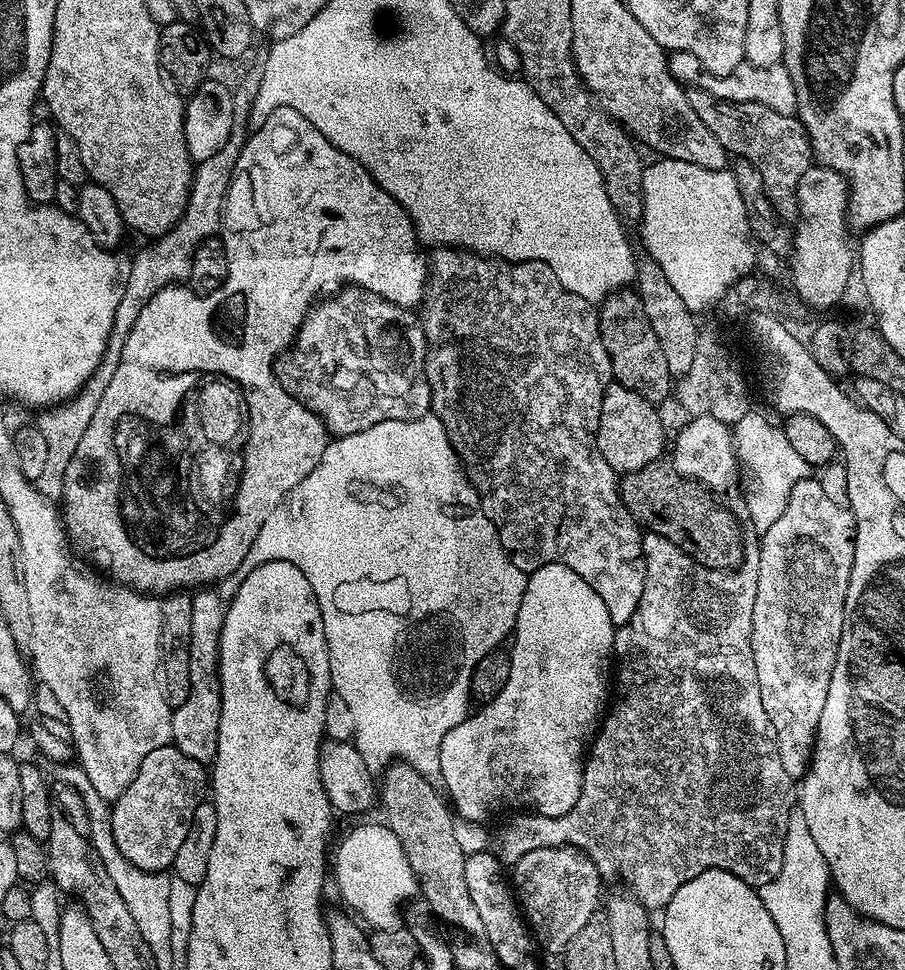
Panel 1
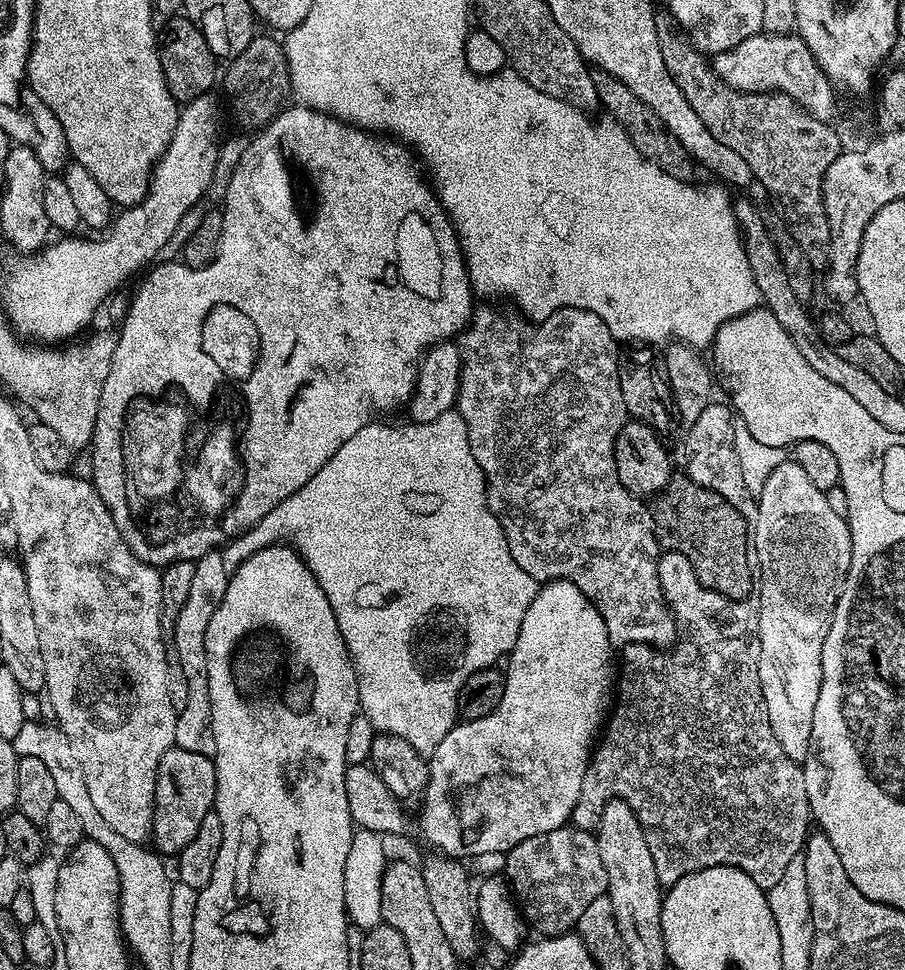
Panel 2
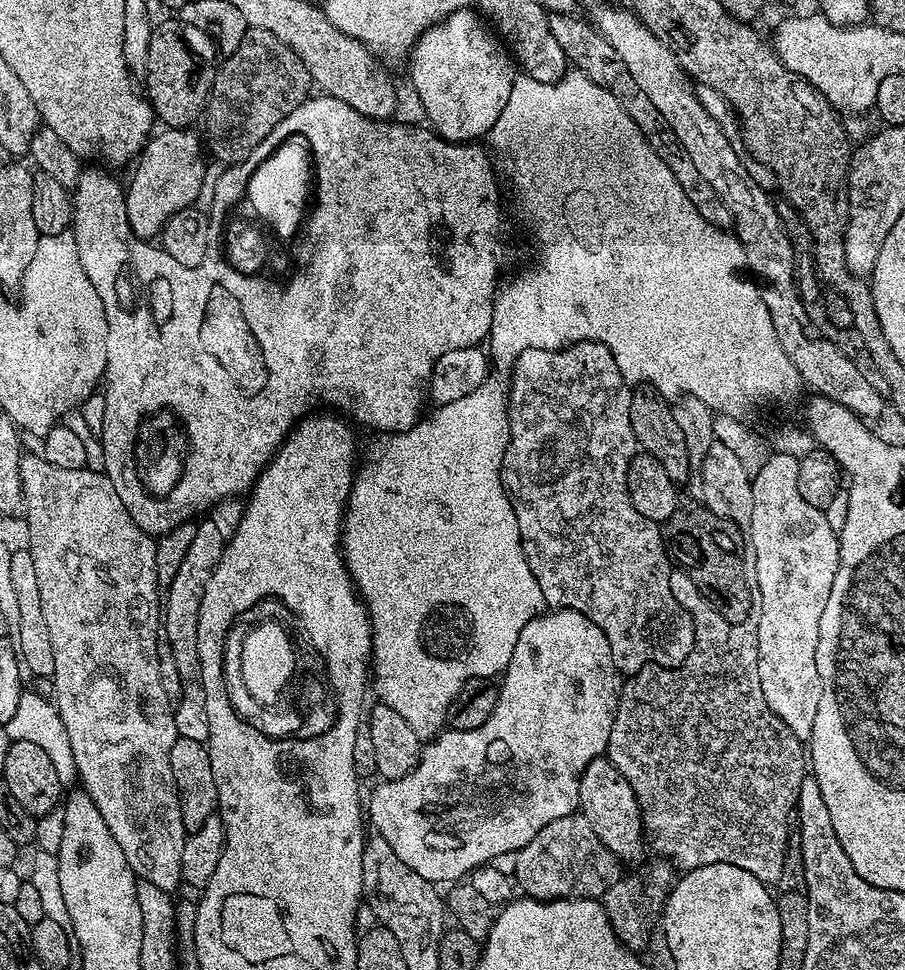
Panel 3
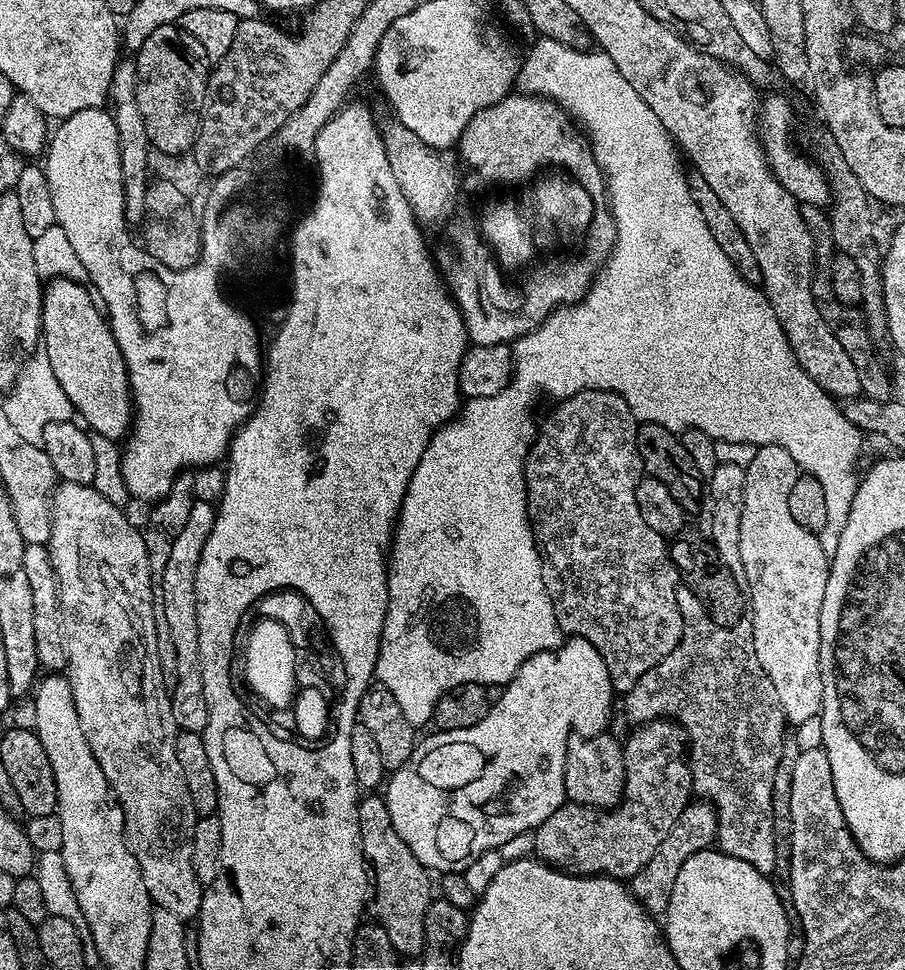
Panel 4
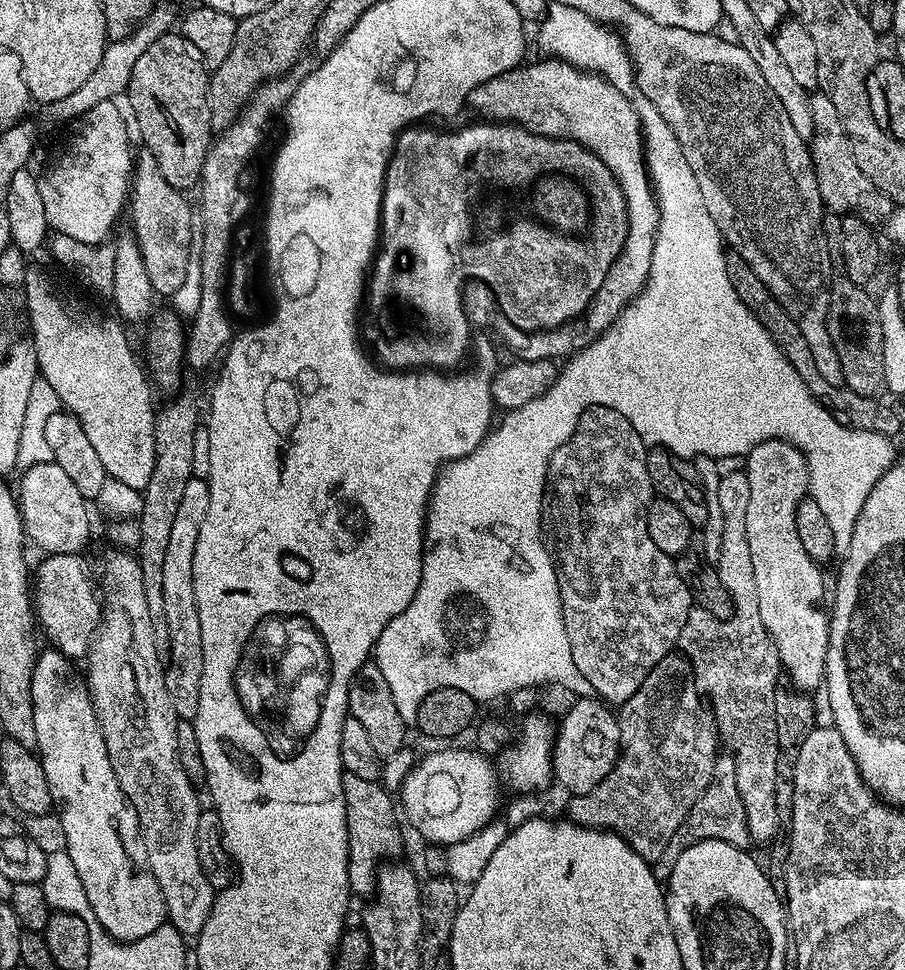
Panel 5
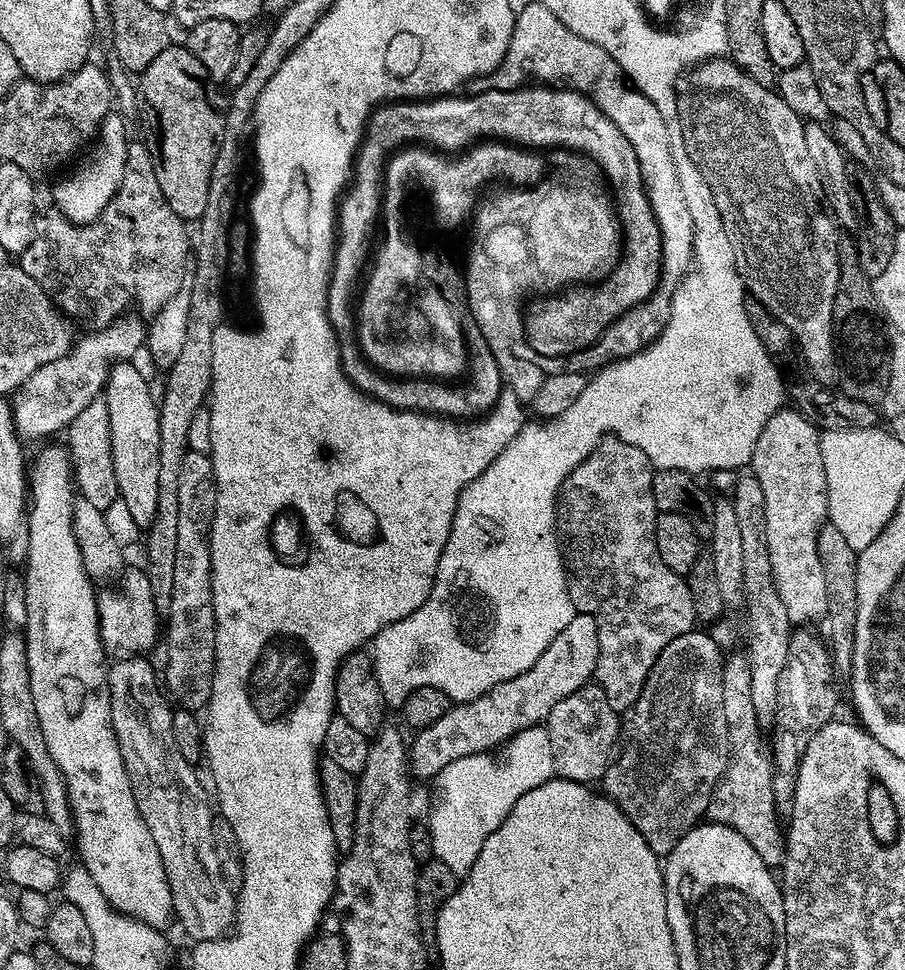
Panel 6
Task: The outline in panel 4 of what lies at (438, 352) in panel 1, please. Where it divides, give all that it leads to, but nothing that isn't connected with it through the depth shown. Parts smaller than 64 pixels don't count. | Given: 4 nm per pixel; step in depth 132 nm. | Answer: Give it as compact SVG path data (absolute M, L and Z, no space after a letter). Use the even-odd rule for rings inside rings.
M590 388L587 392L579 392L577 396L569 396L566 400L561 400L555 405L556 409L545 418L544 424L539 425L536 438L532 441L531 448L528 449L528 457L524 463L524 481L526 482L526 490L528 491L528 519L531 521L532 536L536 540L536 549L540 552L542 560L542 578L546 582L546 590L550 594L550 602L554 606L554 614L556 620L560 623L561 633L567 634L569 637L580 636L586 642L590 642L590 646L594 646L594 650L598 650L598 654L602 654L602 662L606 662L606 670L610 670L610 682L613 689L617 693L623 694L634 687L639 680L644 677L646 670L650 670L654 666L658 666L658 662L662 662L662 658L666 658L666 654L670 654L670 650L674 650L674 646L678 646L678 642L684 633L684 619L680 613L678 606L678 594L676 593L682 586L680 573L677 572L675 564L672 563L669 545L666 543L665 537L658 534L658 530L650 530L650 526L646 526L646 522L642 522L642 510L638 510L638 498L636 497L636 487L644 472L644 463L640 461L638 454L638 446L636 445L636 430L638 421L636 415L632 413L632 407L626 403L617 392L603 392L597 388Z

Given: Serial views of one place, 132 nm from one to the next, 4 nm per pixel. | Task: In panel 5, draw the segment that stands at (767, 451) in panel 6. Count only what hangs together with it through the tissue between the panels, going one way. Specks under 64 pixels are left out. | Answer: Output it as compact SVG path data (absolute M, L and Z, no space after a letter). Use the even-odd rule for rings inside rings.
M767 440L758 446L754 446L754 450L749 452L747 457L746 471L750 478L750 506L746 509L746 538L750 541L750 559L754 562L754 586L758 594L758 614L762 618L762 622L768 631L768 637L774 642L774 646L780 655L780 663L786 676L789 676L791 683L800 690L812 690L808 688L821 687L824 684L824 667L826 666L826 654L828 653L828 618L829 613L820 603L824 600L824 576L821 565L810 558L810 554L806 554L806 550L802 547L802 538L798 538L798 526L796 525L796 511L801 500L805 499L806 493L810 488L810 461L799 448L796 448L789 440Z

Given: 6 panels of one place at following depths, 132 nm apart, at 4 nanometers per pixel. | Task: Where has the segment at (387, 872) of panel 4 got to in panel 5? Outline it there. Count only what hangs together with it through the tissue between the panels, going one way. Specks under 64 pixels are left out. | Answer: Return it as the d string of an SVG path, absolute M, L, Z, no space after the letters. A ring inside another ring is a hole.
M345 775L342 782L348 823L348 884L357 897L373 895L376 860L384 860L400 848L400 828L396 825L398 808L393 793L391 796L382 785L380 780L350 775Z

